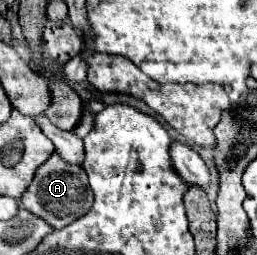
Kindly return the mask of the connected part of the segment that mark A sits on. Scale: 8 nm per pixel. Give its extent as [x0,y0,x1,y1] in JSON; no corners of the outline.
[21,154,93,230]

